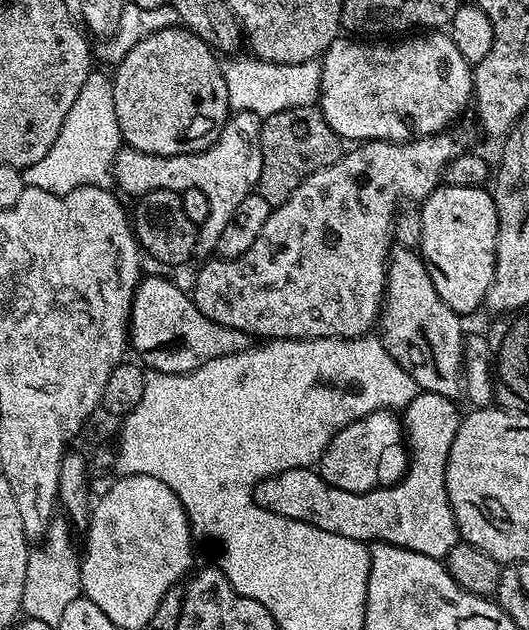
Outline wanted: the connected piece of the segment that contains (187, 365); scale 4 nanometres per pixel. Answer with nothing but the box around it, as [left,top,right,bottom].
[128,275,251,375]

